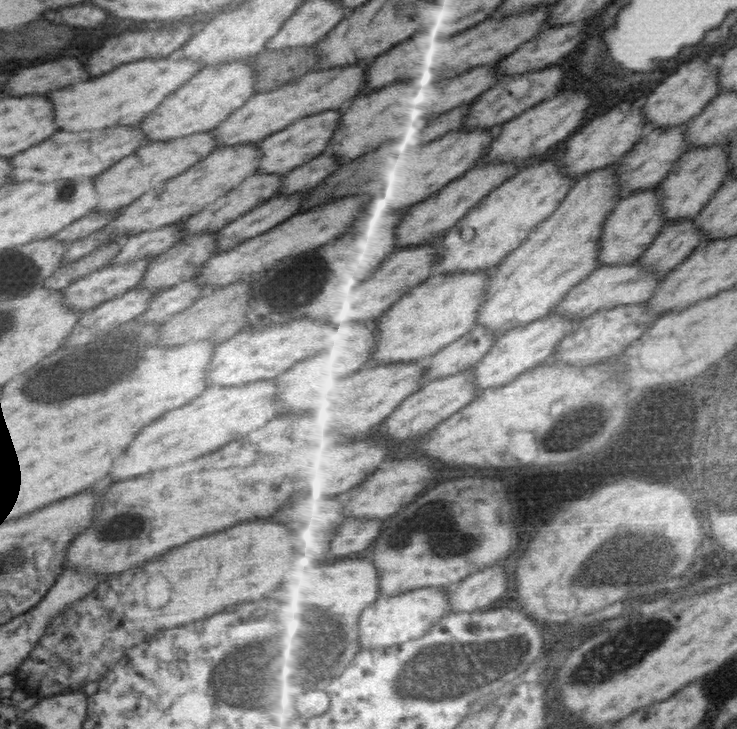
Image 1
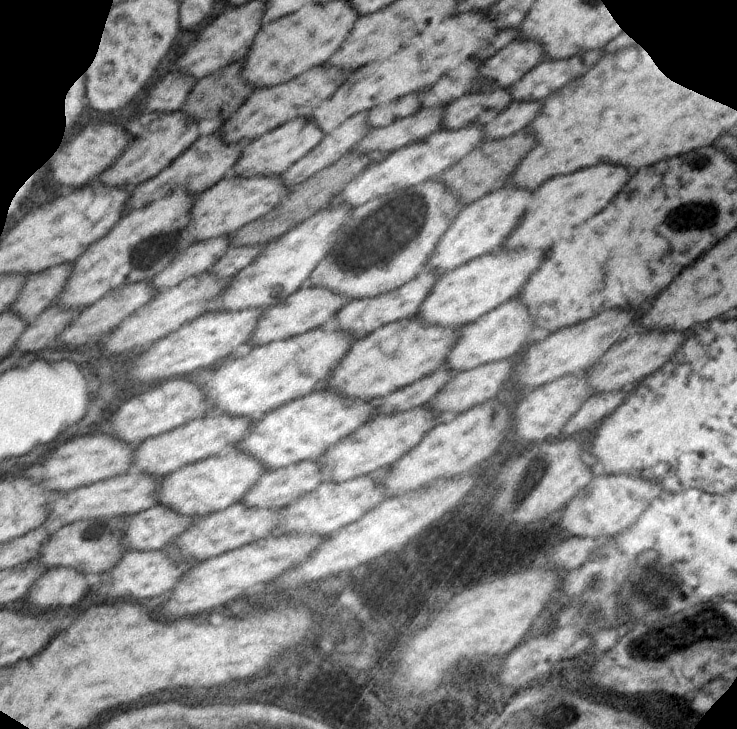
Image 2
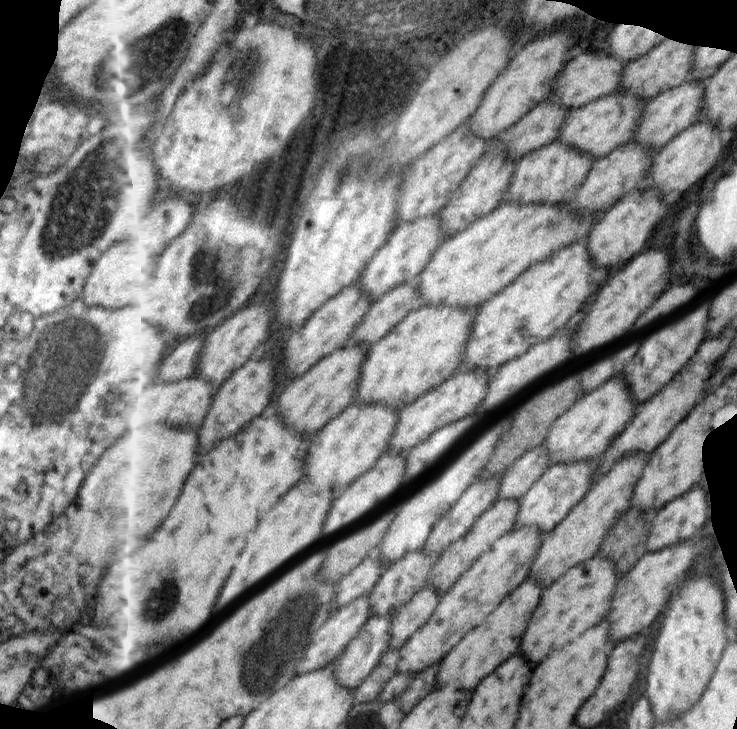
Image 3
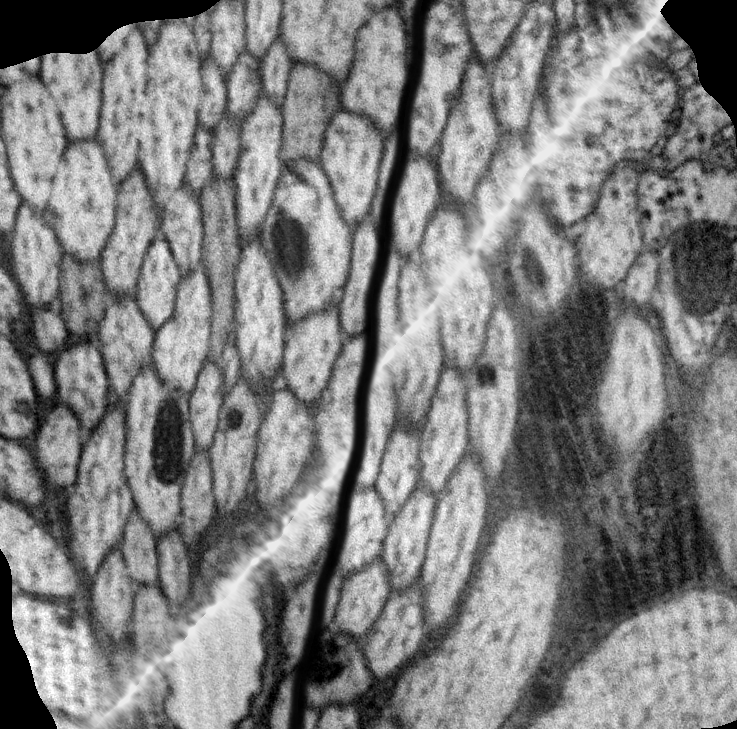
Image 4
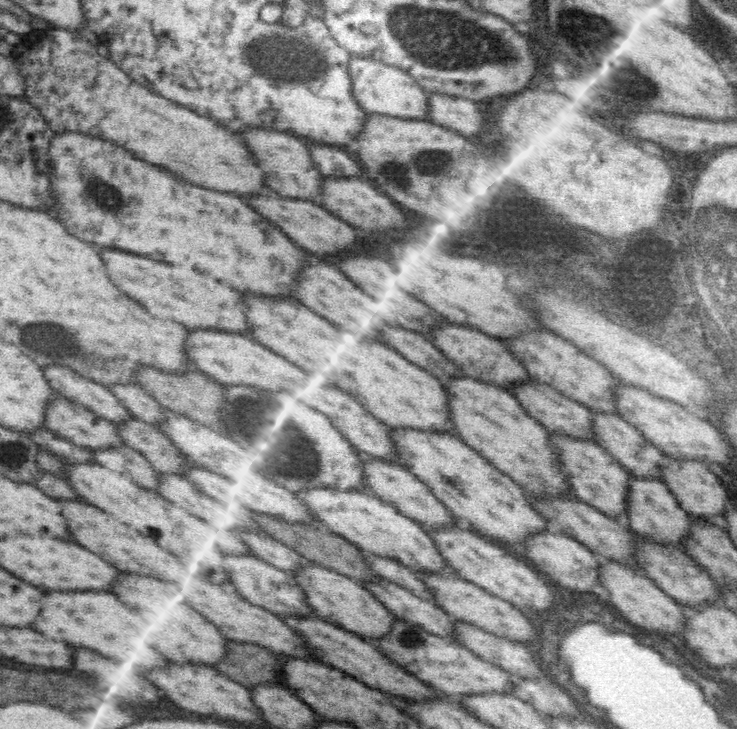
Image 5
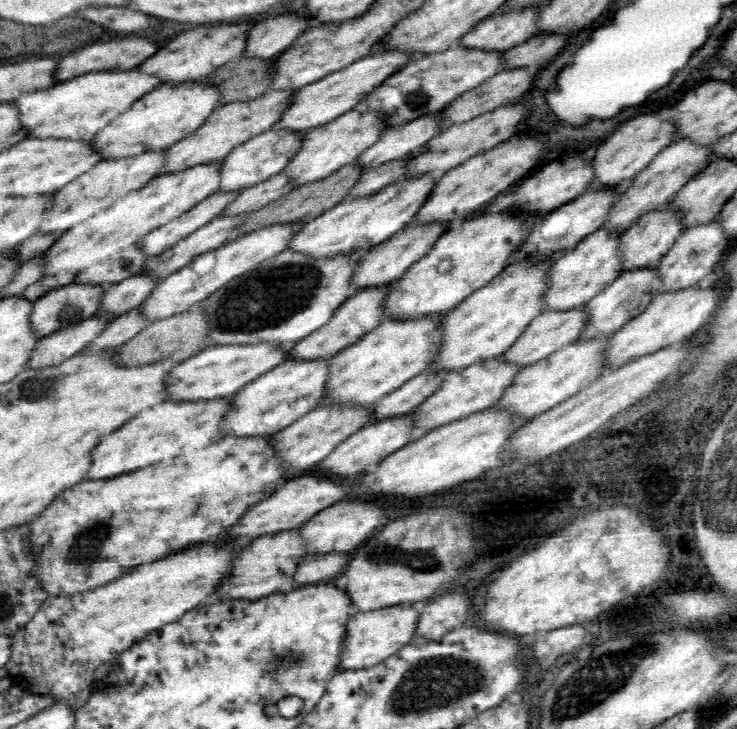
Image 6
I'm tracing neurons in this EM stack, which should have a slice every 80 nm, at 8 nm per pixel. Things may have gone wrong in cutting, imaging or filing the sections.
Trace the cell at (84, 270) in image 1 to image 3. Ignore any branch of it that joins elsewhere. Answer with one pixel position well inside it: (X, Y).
(370, 688)

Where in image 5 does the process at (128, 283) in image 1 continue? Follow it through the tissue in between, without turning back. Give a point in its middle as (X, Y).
(75, 422)

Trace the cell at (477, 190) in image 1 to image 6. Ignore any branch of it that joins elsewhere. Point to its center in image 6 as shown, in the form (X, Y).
(387, 262)

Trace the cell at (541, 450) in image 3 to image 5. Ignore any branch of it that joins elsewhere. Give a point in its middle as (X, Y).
(275, 552)

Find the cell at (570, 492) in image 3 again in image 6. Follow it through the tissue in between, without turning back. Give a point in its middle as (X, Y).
(262, 158)

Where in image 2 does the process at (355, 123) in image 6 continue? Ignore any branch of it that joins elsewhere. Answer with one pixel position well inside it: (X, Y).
(224, 210)

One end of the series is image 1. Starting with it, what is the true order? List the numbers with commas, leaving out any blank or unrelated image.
1, 3, 5, 6, 2, 4

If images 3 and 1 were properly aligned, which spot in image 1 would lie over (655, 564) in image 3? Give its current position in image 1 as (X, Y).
(250, 41)

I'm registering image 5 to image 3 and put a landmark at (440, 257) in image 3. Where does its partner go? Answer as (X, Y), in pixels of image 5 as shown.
(505, 400)

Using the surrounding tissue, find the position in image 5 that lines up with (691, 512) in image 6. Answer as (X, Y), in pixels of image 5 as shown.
(684, 223)

